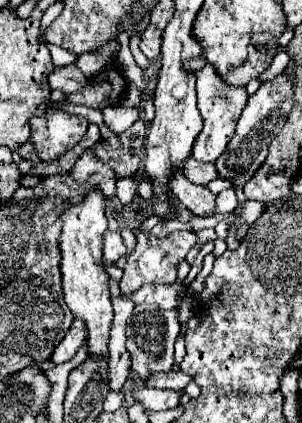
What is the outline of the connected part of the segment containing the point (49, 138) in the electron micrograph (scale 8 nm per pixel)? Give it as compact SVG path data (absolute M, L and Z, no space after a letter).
M48 111L46 117L30 121L32 135L38 157L42 161L54 161L58 155L74 147L86 133L88 121L84 117L74 117L66 111Z

